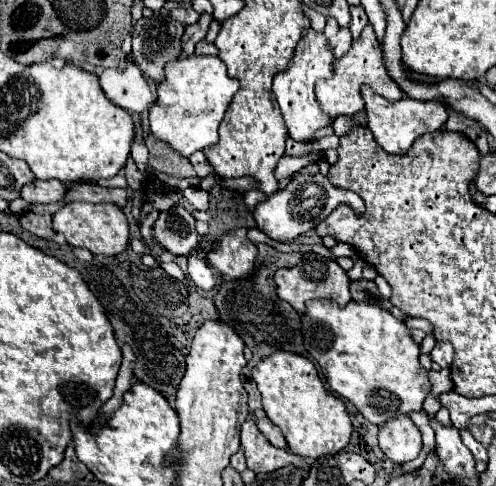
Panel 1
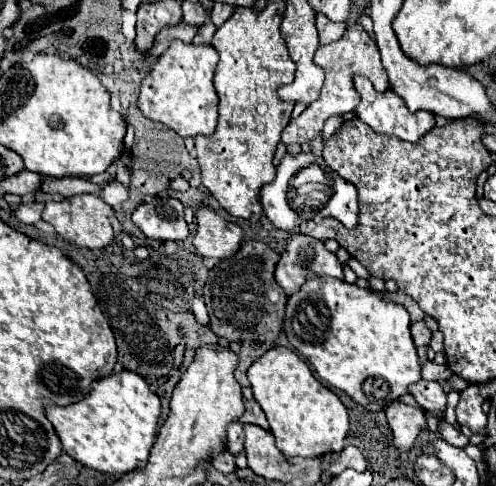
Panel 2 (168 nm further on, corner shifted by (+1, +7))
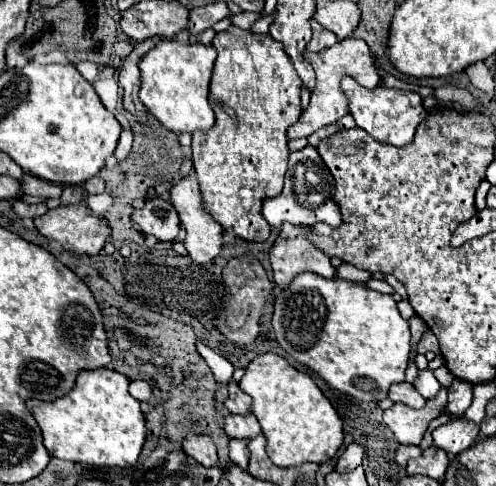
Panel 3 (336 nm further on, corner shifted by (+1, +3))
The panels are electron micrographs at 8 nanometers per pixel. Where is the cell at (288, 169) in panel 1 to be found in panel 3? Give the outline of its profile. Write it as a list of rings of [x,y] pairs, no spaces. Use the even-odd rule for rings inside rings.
[[[347,37],[339,43],[335,43],[333,47],[329,49],[323,49],[319,53],[309,53],[309,51],[303,51],[303,57],[311,63],[315,75],[317,75],[317,83],[315,83],[315,89],[311,91],[311,101],[309,101],[309,107],[303,111],[303,115],[299,117],[299,121],[295,125],[291,125],[287,129],[287,137],[289,139],[299,139],[299,137],[309,137],[311,133],[315,133],[317,129],[329,125],[329,123],[337,123],[345,113],[347,113],[347,97],[343,97],[343,91],[339,89],[339,81],[341,77],[349,75],[353,77],[359,85],[363,87],[377,87],[381,83],[381,77],[377,73],[377,67],[373,63],[373,57],[369,53],[369,47],[363,39],[353,39],[353,37]]]

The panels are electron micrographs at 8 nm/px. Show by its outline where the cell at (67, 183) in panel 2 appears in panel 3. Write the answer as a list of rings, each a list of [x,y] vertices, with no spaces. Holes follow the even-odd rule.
[[[23,175],[23,179],[19,181],[21,183],[21,191],[23,195],[35,195],[35,197],[43,197],[43,199],[49,199],[49,197],[55,197],[59,199],[61,197],[61,187],[55,185],[55,183],[47,183],[35,175]]]

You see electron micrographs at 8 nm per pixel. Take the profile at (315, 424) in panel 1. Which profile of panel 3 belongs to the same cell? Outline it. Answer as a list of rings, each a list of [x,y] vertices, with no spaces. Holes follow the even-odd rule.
[[[263,353],[257,355],[245,369],[243,379],[239,381],[239,387],[251,397],[251,411],[257,417],[261,431],[267,439],[267,455],[277,467],[293,467],[303,463],[323,463],[329,457],[335,455],[335,451],[343,443],[343,423],[329,403],[329,399],[321,393],[321,389],[315,385],[315,381],[307,375],[291,367],[283,357],[277,353]]]

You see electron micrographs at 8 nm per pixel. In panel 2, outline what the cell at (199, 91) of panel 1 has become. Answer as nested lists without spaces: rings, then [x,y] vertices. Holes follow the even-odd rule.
[[[183,41],[171,43],[171,47],[157,59],[157,65],[141,81],[139,109],[145,117],[163,123],[183,139],[195,139],[197,135],[213,135],[217,127],[217,91],[213,85],[215,67],[219,55],[213,47],[187,45]]]

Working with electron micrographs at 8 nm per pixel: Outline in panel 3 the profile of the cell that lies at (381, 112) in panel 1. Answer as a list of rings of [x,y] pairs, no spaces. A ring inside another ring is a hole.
[[[351,77],[341,79],[341,89],[349,99],[349,113],[353,115],[357,127],[365,129],[371,137],[383,143],[391,143],[397,147],[403,147],[413,141],[417,125],[427,117],[427,111],[421,105],[421,97],[413,91],[399,91],[399,89],[387,89],[387,87],[375,87],[365,89],[357,85]]]

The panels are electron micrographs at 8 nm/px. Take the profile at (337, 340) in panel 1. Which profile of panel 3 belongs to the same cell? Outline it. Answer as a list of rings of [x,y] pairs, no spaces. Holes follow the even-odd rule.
[[[305,271],[299,273],[289,283],[289,287],[277,291],[273,331],[277,343],[285,349],[285,353],[319,373],[331,387],[359,401],[377,403],[387,397],[389,385],[403,381],[409,357],[409,323],[399,315],[397,303],[391,295],[377,293],[347,279],[325,279],[321,275]]]

